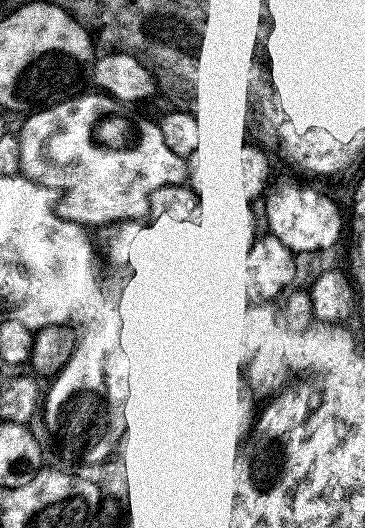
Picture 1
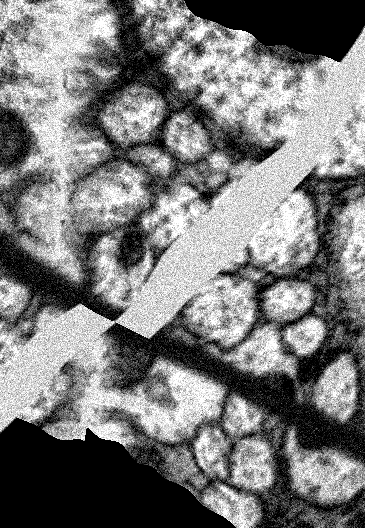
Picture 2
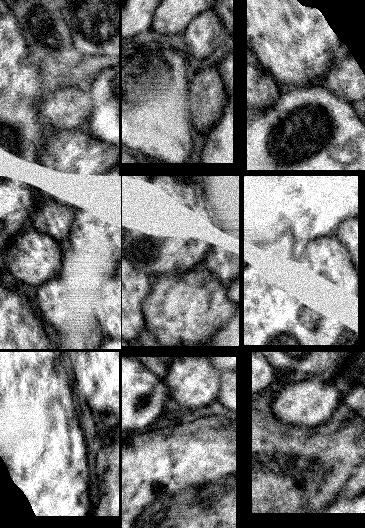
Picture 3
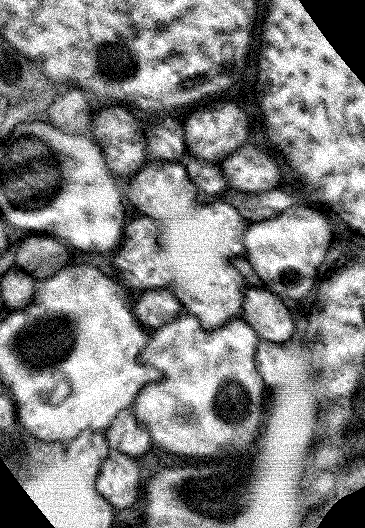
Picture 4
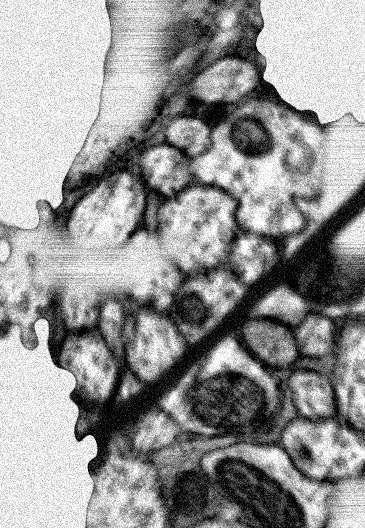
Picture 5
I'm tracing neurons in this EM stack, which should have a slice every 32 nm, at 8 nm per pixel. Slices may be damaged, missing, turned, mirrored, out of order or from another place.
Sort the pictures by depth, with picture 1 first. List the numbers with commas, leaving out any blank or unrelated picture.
1, 5, 2, 3, 4

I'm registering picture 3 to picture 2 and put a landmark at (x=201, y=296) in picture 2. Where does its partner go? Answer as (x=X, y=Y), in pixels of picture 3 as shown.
(x=169, y=291)

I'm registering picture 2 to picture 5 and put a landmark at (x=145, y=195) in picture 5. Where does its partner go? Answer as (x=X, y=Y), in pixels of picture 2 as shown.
(x=274, y=274)

